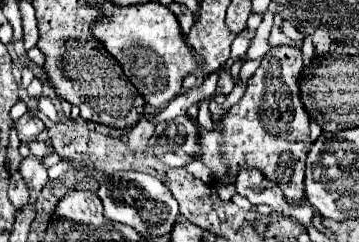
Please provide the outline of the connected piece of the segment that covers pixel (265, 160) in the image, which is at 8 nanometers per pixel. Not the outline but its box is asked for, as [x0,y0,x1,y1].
[200,48,312,204]

